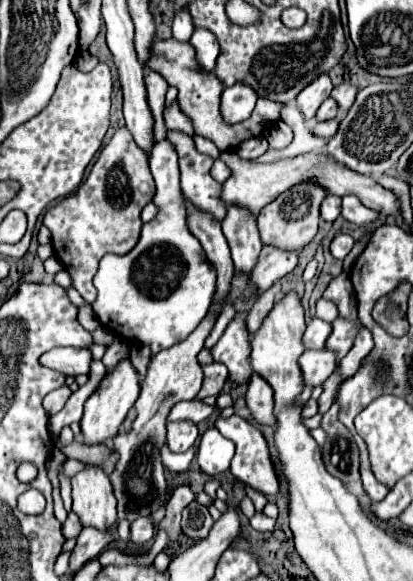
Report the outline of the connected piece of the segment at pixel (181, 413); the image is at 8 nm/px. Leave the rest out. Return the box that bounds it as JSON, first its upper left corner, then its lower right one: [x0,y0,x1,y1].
[167,402,213,422]

